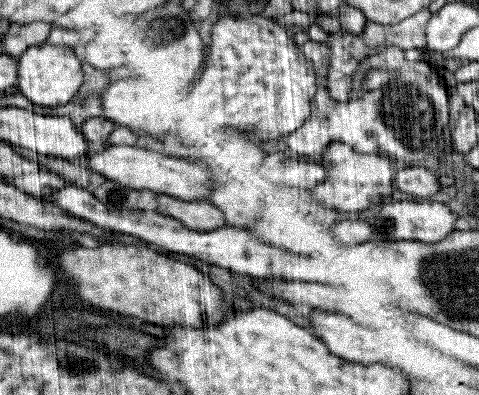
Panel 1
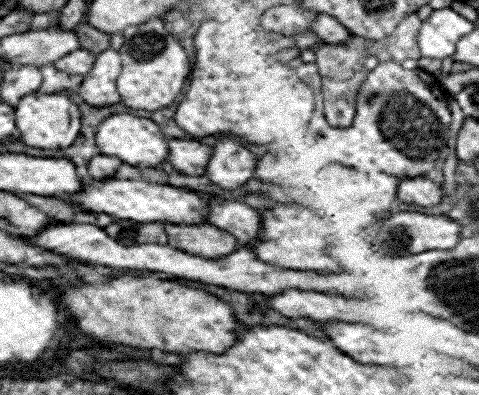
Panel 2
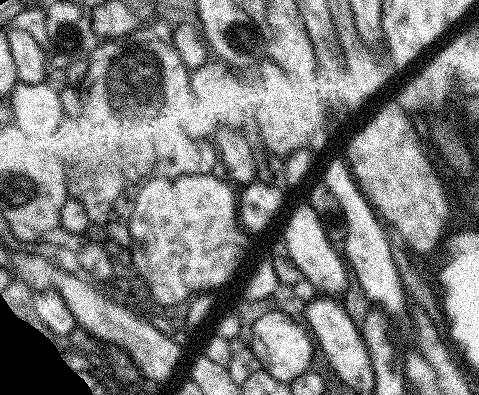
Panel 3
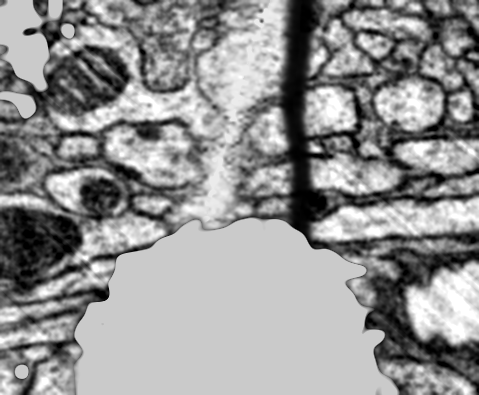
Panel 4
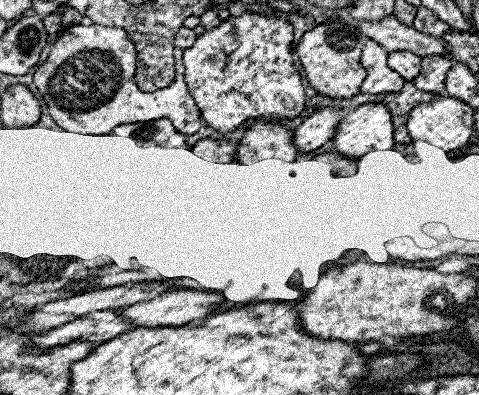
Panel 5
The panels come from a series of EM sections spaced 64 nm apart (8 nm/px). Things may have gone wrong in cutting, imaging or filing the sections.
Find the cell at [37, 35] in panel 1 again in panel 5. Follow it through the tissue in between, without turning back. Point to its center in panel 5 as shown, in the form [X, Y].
[461, 84]

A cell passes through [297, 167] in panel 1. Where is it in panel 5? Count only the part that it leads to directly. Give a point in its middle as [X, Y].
[210, 153]

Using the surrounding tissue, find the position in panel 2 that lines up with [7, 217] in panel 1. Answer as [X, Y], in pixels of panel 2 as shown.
[25, 266]

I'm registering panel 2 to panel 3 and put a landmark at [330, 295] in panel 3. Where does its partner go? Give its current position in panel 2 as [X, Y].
[61, 189]

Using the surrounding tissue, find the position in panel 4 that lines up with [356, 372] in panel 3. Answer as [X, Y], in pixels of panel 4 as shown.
[467, 157]

